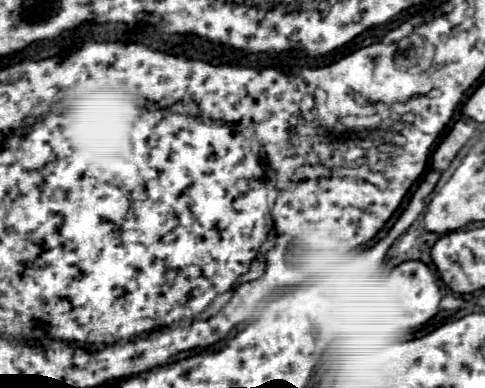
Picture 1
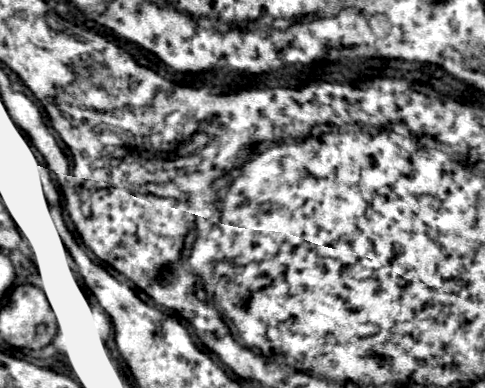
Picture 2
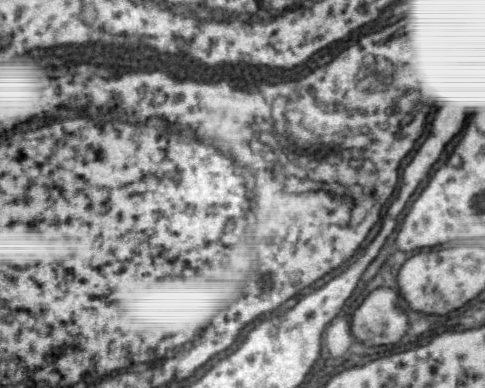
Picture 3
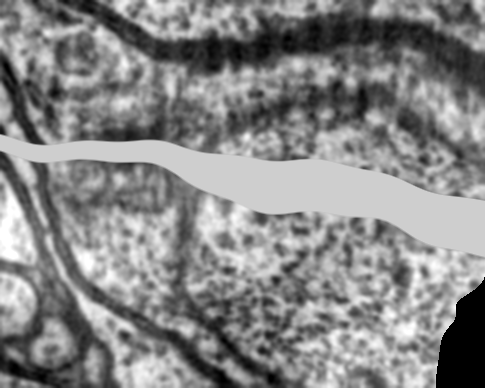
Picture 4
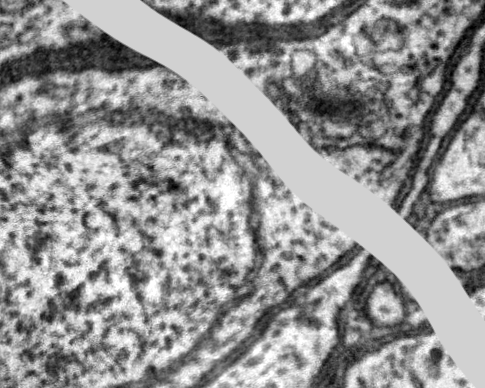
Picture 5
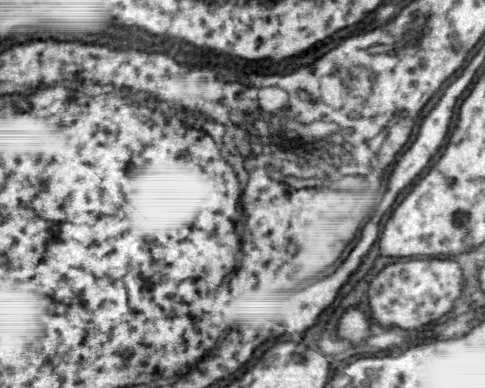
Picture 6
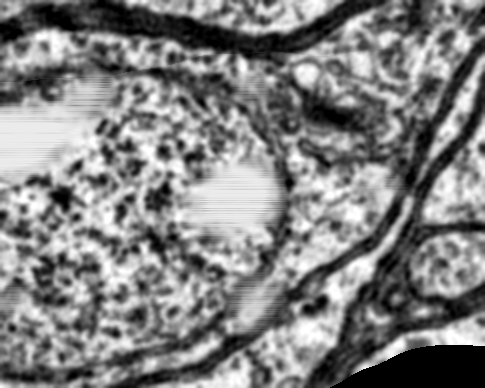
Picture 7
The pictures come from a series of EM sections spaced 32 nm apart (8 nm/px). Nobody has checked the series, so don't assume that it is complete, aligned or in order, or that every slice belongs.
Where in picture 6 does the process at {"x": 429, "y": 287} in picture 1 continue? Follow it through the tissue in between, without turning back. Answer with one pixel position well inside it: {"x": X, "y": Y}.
{"x": 354, "y": 327}

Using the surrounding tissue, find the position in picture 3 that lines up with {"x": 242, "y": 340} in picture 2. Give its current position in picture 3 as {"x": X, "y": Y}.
{"x": 187, "y": 340}

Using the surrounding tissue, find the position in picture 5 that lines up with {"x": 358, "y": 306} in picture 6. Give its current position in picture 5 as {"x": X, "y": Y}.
{"x": 386, "y": 287}

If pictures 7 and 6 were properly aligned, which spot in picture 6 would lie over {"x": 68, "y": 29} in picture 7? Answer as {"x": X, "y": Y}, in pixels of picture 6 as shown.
{"x": 64, "y": 40}

